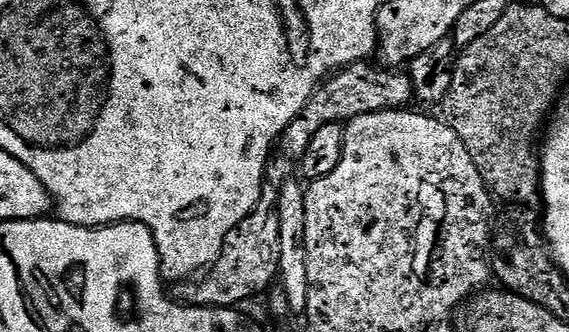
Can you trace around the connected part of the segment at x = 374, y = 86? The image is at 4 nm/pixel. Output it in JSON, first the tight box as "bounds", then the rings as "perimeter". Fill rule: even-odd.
{"bounds":[278,60,413,163],"perimeter":[[[367,60],[358,61],[339,71],[333,72],[323,83],[316,86],[315,91],[306,99],[306,107],[290,119],[290,123],[280,135],[278,149],[292,163],[298,163],[310,147],[310,139],[321,127],[337,123],[347,123],[358,115],[370,115],[387,109],[398,109],[407,106],[413,100],[412,81],[404,71],[385,71],[368,65]],[[388,72],[388,73],[383,73]]]}

